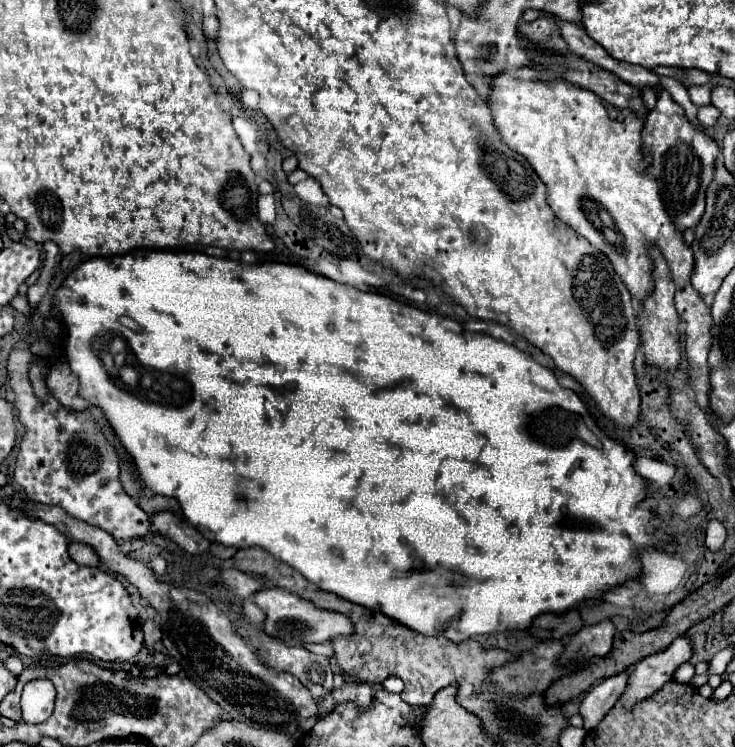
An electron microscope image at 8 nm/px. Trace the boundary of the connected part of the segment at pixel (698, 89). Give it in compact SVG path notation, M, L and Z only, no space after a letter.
M690 85L686 87L694 105L710 105L710 89L712 85Z

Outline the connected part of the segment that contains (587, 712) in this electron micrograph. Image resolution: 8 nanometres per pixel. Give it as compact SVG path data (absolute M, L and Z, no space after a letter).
M630 667L624 673L612 675L608 679L602 679L598 685L594 685L594 689L582 699L580 703L580 713L584 717L584 729L592 731L596 729L596 725L606 717L606 713L614 707L614 703L620 699L620 695L624 693L626 685L628 685L628 677L630 677Z

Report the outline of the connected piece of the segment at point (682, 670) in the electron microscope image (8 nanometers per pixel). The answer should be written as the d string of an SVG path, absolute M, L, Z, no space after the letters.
M685 663L681 665L673 675L674 681L678 681L678 683L690 683L692 681L692 677L695 674L695 667L690 663Z

